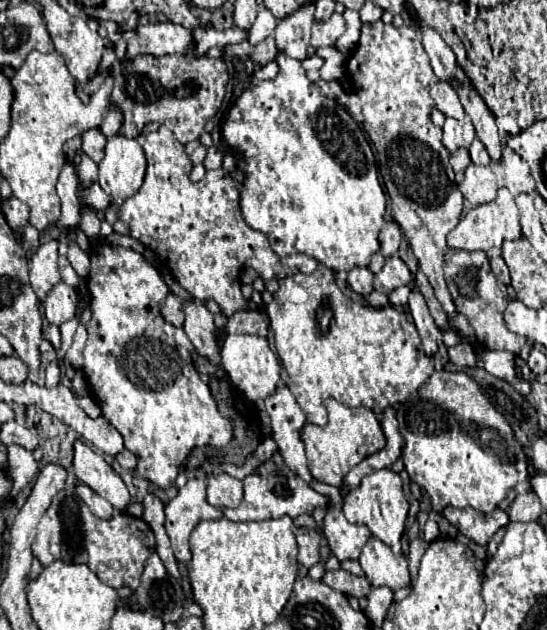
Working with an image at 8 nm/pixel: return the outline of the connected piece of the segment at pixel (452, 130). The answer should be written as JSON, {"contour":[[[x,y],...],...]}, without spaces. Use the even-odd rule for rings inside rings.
{"contour":[[[447,118],[443,124],[443,146],[449,152],[455,152],[457,148],[469,148],[469,144],[475,140],[475,128],[471,126],[469,118],[455,120]]]}

